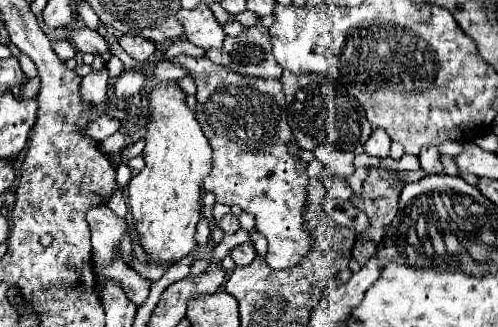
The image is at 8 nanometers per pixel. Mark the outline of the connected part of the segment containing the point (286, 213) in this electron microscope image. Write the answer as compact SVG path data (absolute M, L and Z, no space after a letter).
M180 54L176 58L170 58L170 62L180 64L188 76L194 78L196 84L196 120L208 138L212 146L212 170L202 180L204 190L212 192L216 196L216 202L234 206L238 204L242 210L254 214L256 218L256 230L268 240L268 254L266 262L272 268L292 268L302 260L302 256L308 254L308 248L312 240L308 238L308 230L304 228L304 208L306 208L306 174L304 162L296 162L288 152L288 142L294 142L292 130L286 122L286 100L282 92L280 80L270 78L250 78L236 72L230 72L230 68L220 68L218 64L212 64L206 56L194 58Z

